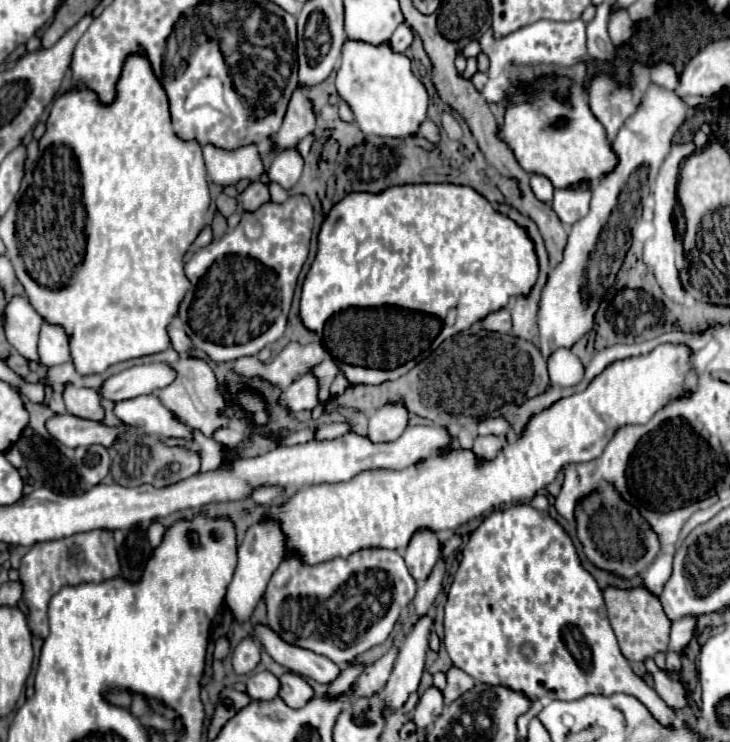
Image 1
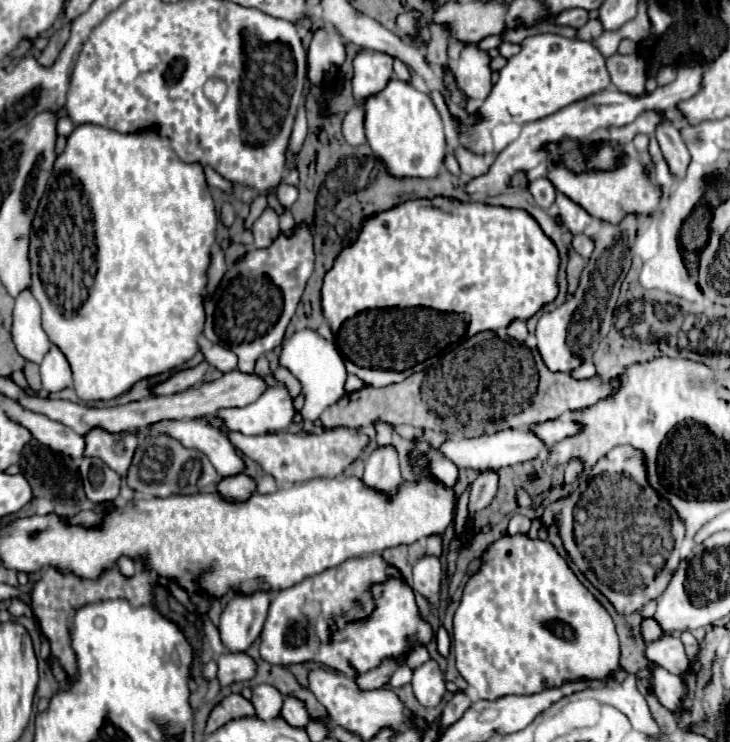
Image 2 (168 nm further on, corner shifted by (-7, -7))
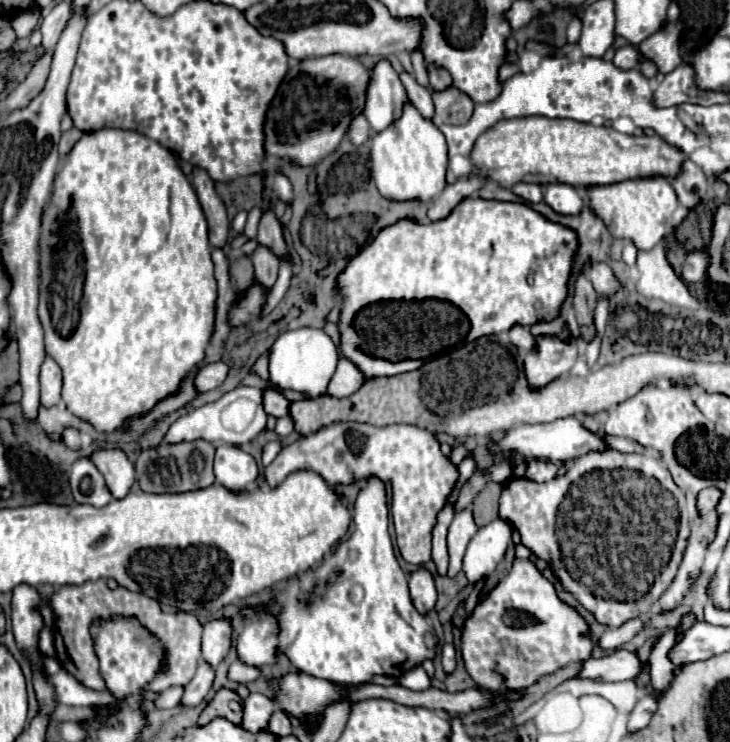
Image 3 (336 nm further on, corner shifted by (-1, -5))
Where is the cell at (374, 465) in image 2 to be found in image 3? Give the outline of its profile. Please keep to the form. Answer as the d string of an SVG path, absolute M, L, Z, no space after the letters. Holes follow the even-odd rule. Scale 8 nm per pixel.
M378 478L368 480L366 488L358 494L352 522L354 532L346 540L338 542L338 546L334 546L334 550L318 566L272 588L278 612L274 608L264 610L264 606L258 604L242 606L240 614L246 620L258 618L260 612L274 614L278 620L278 652L286 654L292 666L296 666L300 672L340 684L370 682L370 678L376 674L400 678L404 672L412 670L414 666L420 666L424 660L434 658L438 638L428 616L416 612L408 594L406 574L394 558L394 548L388 534L384 482L380 482Z

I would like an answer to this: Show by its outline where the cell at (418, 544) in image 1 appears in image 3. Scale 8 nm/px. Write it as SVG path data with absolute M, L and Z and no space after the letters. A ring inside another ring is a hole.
M420 568L416 570L410 580L408 580L408 586L410 586L410 596L412 596L412 602L416 606L416 610L426 616L430 610L434 610L434 604L436 604L436 588L434 588L434 578L428 570Z

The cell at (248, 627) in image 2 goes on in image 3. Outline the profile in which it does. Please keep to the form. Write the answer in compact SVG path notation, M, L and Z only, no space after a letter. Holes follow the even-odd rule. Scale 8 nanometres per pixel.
M212 620L204 624L202 632L202 658L216 668L230 650L232 626L228 620Z

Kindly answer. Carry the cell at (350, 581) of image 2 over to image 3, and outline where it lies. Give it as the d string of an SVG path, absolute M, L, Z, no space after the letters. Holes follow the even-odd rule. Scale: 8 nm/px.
M272 614L244 626L236 638L238 660L248 666L272 664L278 654L278 624Z

